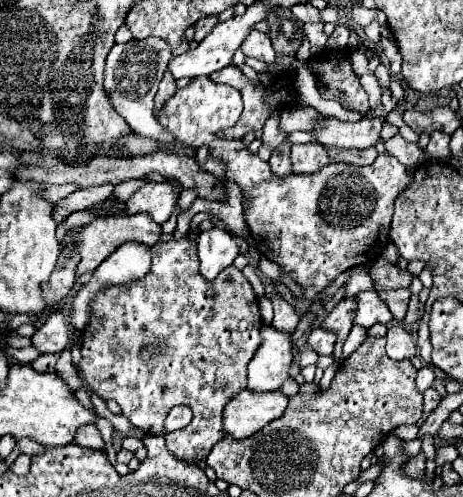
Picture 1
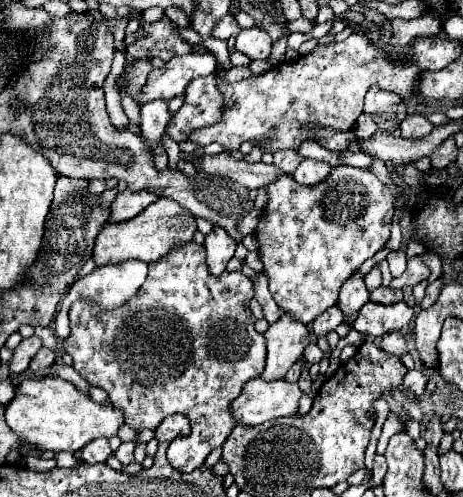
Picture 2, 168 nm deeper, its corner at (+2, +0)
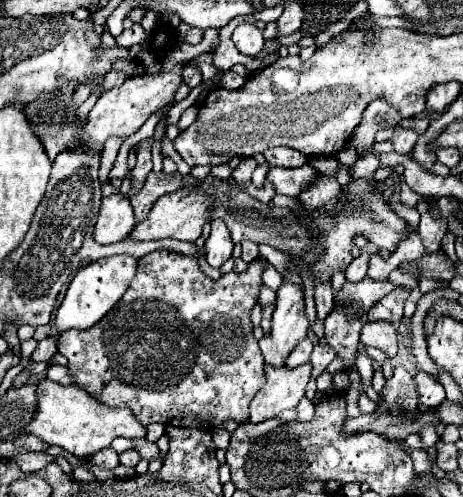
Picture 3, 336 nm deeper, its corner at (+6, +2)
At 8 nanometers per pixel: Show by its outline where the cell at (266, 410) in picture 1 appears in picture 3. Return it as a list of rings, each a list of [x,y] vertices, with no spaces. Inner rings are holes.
[[[304,363],[296,369],[264,365],[266,385],[250,403],[250,421],[260,423],[276,417],[284,409],[294,409],[306,393],[312,365]]]

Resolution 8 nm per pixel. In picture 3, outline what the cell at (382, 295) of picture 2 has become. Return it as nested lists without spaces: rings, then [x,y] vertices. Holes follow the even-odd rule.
[[[364,277],[358,283],[346,281],[340,291],[334,297],[334,309],[324,319],[324,339],[330,347],[338,351],[338,357],[342,359],[344,371],[352,371],[356,367],[356,353],[358,353],[358,341],[360,341],[360,329],[368,321],[368,309],[380,301],[384,295],[388,295],[394,289],[390,281],[376,281],[370,277]]]

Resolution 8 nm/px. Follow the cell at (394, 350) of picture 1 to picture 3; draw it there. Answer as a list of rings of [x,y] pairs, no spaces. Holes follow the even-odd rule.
[[[368,321],[362,327],[362,335],[360,335],[360,343],[364,347],[378,347],[380,351],[384,351],[390,359],[396,355],[398,351],[398,339],[396,339],[396,329],[392,323],[388,321]]]

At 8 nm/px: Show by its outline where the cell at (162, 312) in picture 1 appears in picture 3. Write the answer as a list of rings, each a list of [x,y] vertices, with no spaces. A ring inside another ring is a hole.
[[[160,249],[160,251],[144,255],[142,259],[138,259],[138,269],[136,269],[136,275],[134,275],[128,291],[116,303],[116,307],[112,307],[108,311],[108,315],[104,319],[100,319],[100,323],[96,323],[92,329],[86,329],[86,331],[68,329],[68,331],[58,335],[58,349],[68,359],[68,371],[74,377],[74,385],[78,385],[80,389],[84,389],[86,393],[90,393],[92,397],[96,397],[98,401],[102,401],[102,403],[106,403],[110,407],[128,407],[128,409],[132,409],[134,417],[142,425],[150,425],[150,423],[156,421],[156,423],[172,425],[172,427],[216,429],[216,427],[222,427],[224,421],[228,421],[228,419],[244,423],[248,419],[248,405],[250,405],[252,397],[264,385],[264,357],[260,353],[258,341],[252,337],[252,321],[250,321],[250,309],[258,303],[258,293],[260,293],[262,271],[264,269],[266,269],[266,261],[262,257],[258,257],[256,261],[252,261],[246,267],[246,271],[242,271],[242,273],[230,271],[226,275],[222,275],[218,281],[212,281],[210,277],[206,277],[200,271],[200,265],[198,265],[196,257],[174,253],[174,251],[168,251],[168,249]]]

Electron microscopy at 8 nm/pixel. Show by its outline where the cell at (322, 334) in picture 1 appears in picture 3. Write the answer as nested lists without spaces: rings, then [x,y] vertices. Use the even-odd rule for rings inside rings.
[[[316,281],[316,309],[318,309],[318,319],[328,317],[334,305],[334,293],[332,293],[332,283],[330,281]]]

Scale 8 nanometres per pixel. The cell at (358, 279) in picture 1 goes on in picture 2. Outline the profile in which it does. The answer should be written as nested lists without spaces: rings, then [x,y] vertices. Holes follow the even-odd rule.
[[[374,265],[368,275],[364,275],[364,283],[366,283],[366,289],[368,289],[368,291],[374,291],[374,287],[382,285],[382,275],[380,275],[378,265]]]

